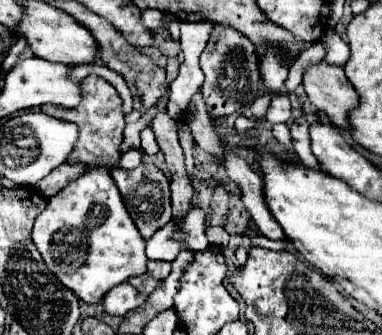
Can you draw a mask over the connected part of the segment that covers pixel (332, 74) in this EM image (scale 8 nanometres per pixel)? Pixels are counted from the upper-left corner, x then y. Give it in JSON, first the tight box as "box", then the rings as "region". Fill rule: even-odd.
{"box":[302,59,358,129],"region":[[[322,59],[316,67],[304,69],[302,85],[318,111],[324,111],[336,127],[348,129],[348,113],[358,105],[358,95],[342,67]]]}

